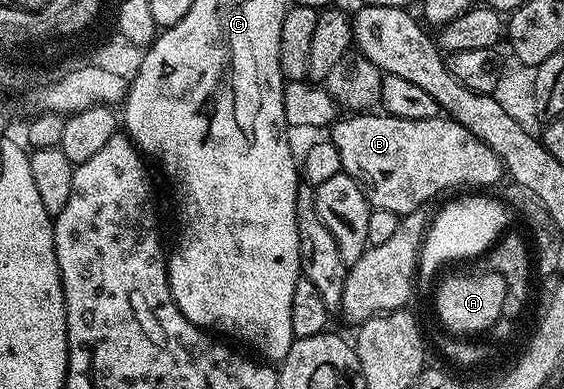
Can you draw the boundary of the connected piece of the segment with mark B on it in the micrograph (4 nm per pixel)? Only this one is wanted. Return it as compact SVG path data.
M364 111L354 115L343 115L338 118L330 126L329 140L335 144L338 153L341 154L341 167L343 172L348 173L367 194L367 201L371 204L372 209L384 209L385 211L393 211L397 214L412 213L418 209L424 208L434 199L438 193L443 193L446 189L459 189L462 185L491 185L495 181L495 177L491 173L500 172L501 166L499 158L494 155L488 155L489 150L486 145L481 143L481 139L477 139L477 135L473 135L465 127L461 127L461 123L457 123L451 117L440 115L438 117L430 117L429 119L405 119L404 117L392 117L383 111Z

